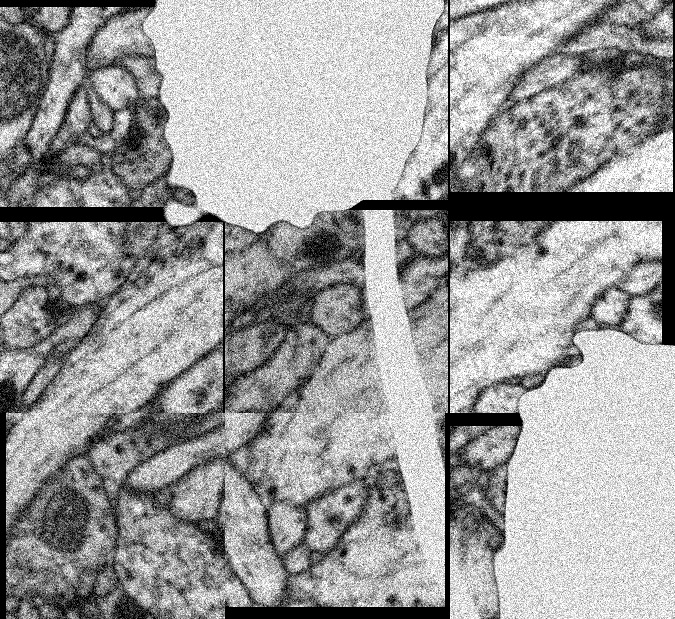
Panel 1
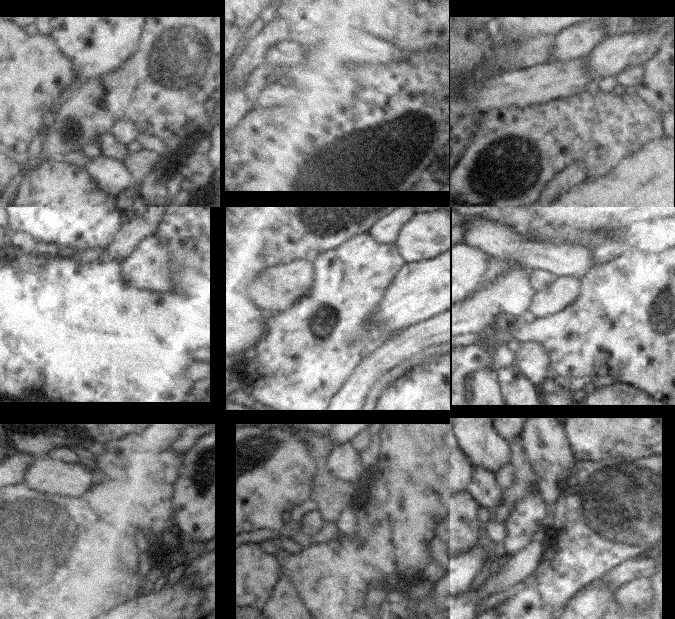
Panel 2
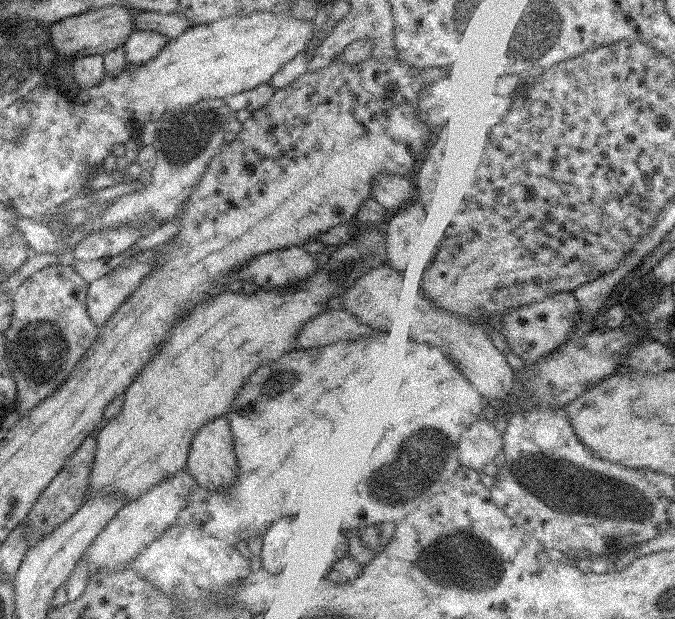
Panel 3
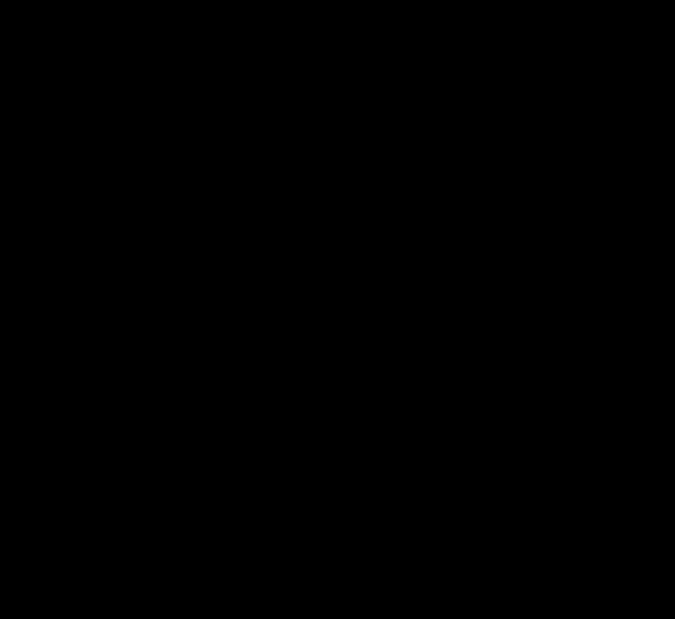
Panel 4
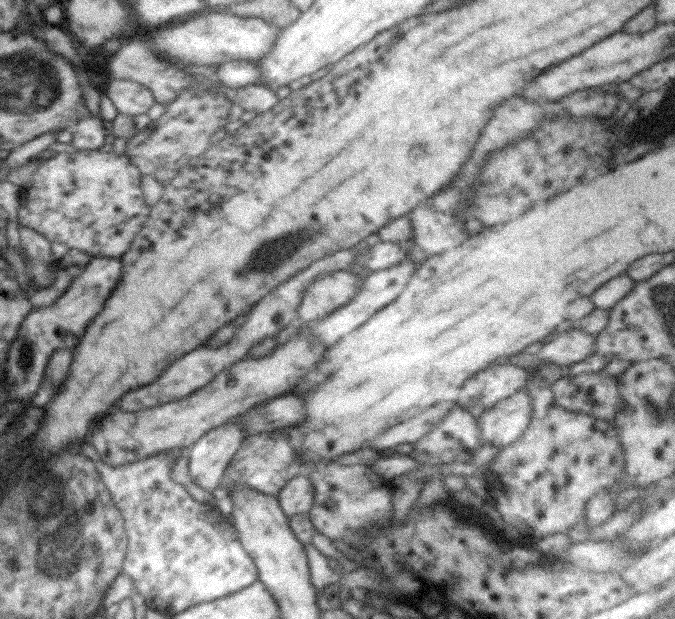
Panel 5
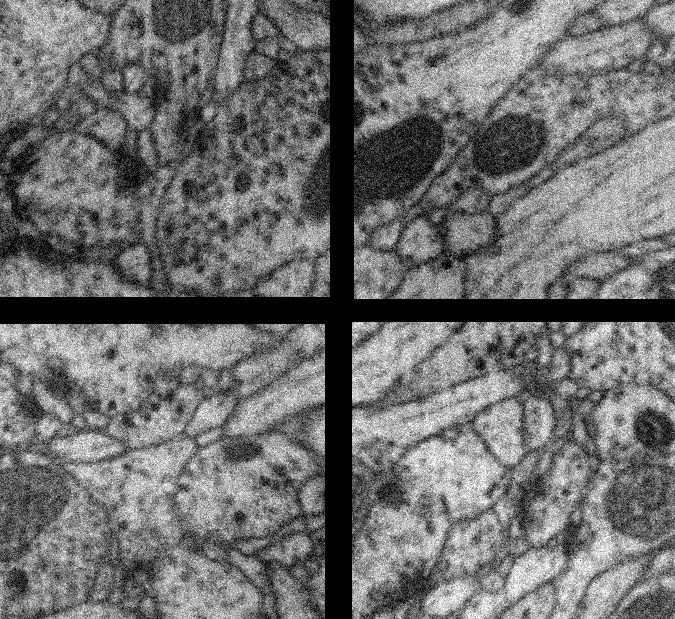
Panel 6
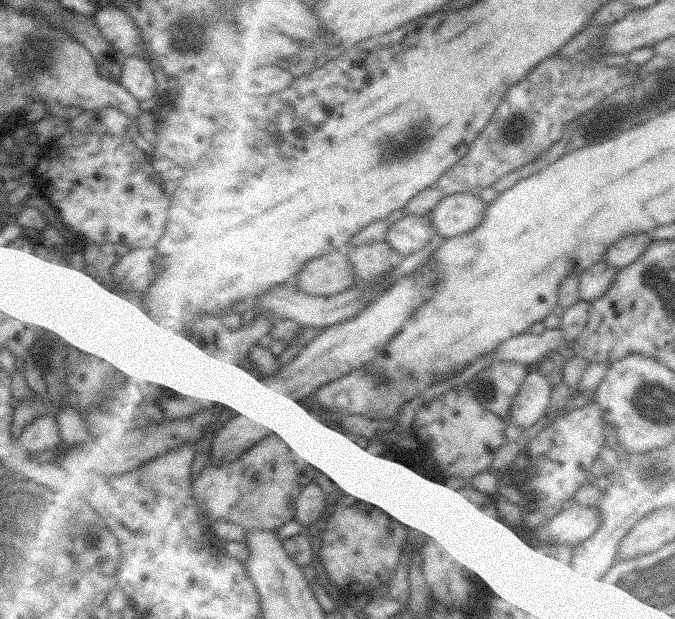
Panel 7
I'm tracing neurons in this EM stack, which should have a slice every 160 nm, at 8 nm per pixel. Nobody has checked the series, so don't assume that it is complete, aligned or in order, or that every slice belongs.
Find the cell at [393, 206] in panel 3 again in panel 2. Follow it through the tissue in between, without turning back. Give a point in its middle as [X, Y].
[499, 240]

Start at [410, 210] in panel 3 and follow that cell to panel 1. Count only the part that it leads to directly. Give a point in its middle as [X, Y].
[422, 275]

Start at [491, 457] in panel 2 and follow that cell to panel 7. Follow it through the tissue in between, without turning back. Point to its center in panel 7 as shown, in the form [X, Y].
[495, 387]

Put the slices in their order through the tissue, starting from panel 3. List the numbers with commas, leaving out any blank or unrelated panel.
3, 1, 5, 7, 6, 2

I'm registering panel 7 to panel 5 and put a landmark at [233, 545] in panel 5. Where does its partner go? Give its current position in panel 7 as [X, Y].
[234, 574]

